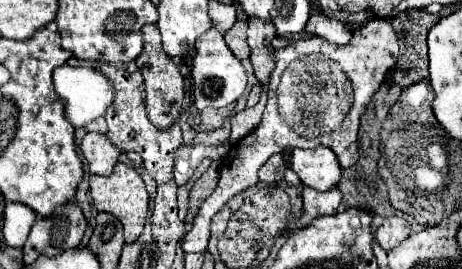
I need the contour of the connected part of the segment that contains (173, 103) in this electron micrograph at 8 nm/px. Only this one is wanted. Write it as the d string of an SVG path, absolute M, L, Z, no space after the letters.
M146 24L142 28L144 34L144 50L142 54L136 58L136 64L144 76L144 86L146 86L146 112L148 112L148 120L152 120L152 124L156 124L158 128L170 128L170 124L174 124L182 112L182 104L184 104L184 78L178 70L178 66L172 62L172 58L168 54L162 52L162 42L160 42L160 32L154 24Z

